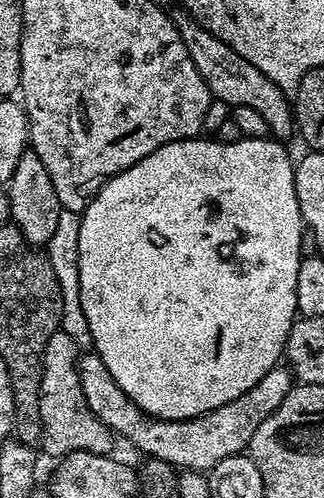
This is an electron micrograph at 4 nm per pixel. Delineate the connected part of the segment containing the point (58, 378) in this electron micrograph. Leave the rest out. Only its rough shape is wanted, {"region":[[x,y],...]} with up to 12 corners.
{"region":[[62,330],[42,358],[42,449],[109,455],[114,433],[86,406],[82,349]]}

